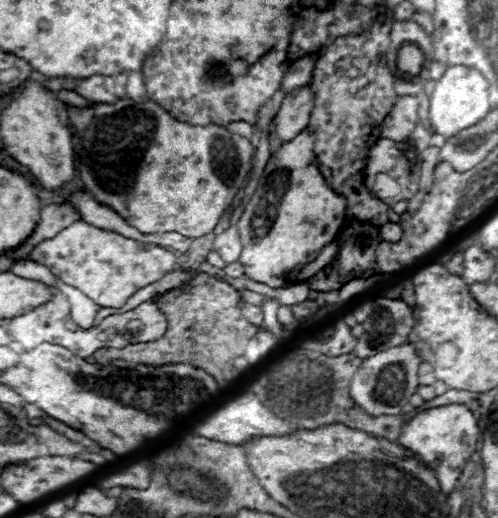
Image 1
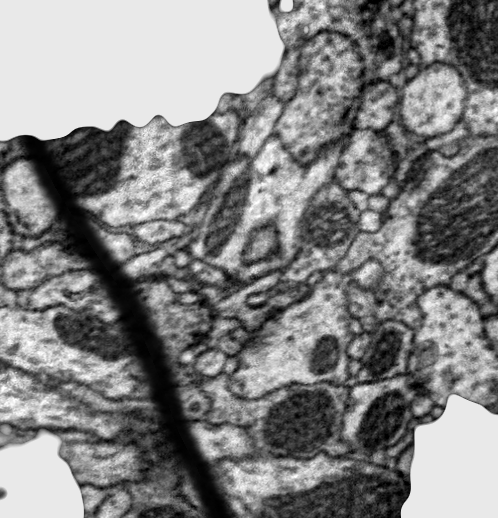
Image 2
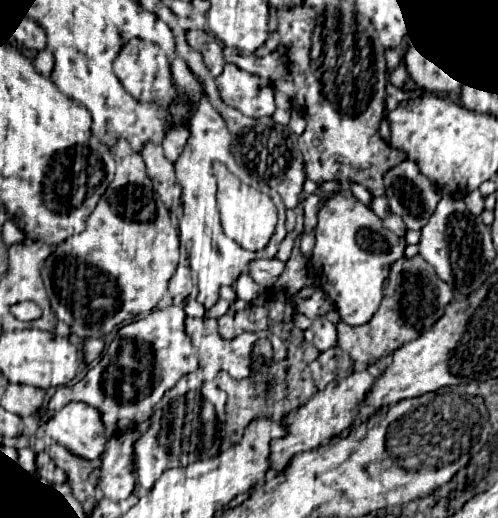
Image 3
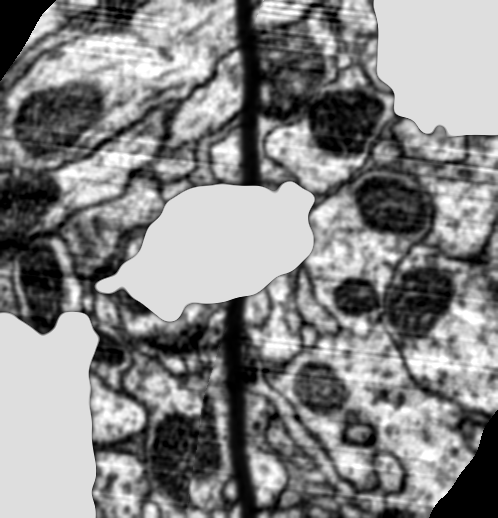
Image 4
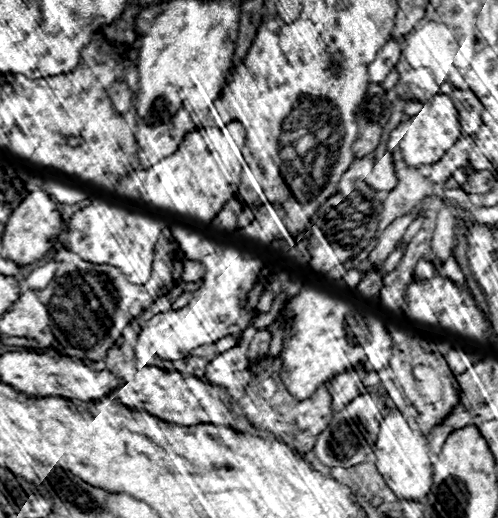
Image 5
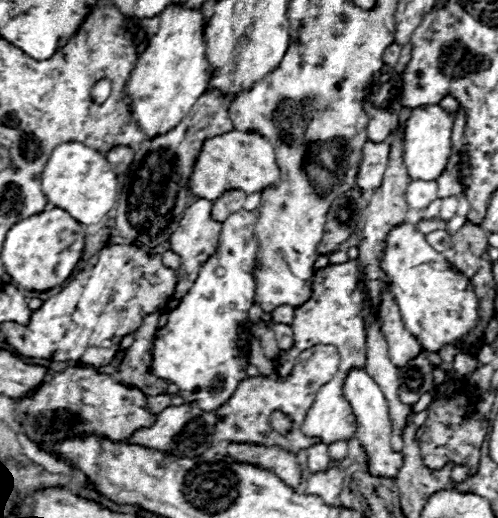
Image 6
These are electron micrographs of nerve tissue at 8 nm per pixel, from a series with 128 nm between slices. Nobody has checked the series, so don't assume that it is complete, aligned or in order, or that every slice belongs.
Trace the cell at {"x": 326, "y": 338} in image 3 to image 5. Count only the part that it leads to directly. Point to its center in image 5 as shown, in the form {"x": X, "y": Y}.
{"x": 230, "y": 370}

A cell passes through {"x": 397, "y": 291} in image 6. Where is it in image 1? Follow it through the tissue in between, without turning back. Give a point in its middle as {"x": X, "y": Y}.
{"x": 446, "y": 313}

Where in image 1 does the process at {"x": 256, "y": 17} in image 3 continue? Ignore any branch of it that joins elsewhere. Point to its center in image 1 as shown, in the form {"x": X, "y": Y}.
{"x": 461, "y": 99}

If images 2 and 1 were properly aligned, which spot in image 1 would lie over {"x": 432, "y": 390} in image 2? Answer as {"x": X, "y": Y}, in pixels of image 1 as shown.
{"x": 433, "y": 370}

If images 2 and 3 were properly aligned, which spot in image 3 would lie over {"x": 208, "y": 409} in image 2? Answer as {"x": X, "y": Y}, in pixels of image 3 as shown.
{"x": 351, "y": 350}

